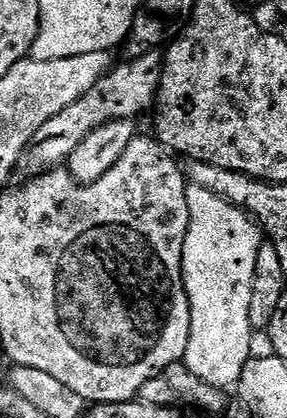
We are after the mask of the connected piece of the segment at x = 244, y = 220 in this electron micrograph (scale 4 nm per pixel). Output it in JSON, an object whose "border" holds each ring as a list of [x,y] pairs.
{"border":[[[188,186],[187,200],[191,224],[183,250],[183,284],[191,306],[191,336],[182,362],[186,363],[194,375],[201,377],[201,381],[214,387],[231,389],[238,384],[248,359],[253,355],[251,351],[253,328],[249,307],[253,301],[253,269],[257,265],[259,246],[265,239],[259,224],[242,207],[228,203],[209,189]]]}

